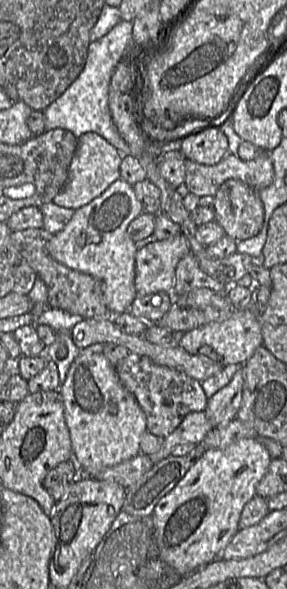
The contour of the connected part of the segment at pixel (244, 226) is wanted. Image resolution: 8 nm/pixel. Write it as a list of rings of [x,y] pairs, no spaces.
[[[229,179],[213,197],[214,221],[222,226],[226,236],[242,241],[261,231],[264,207],[259,191],[239,180]]]

